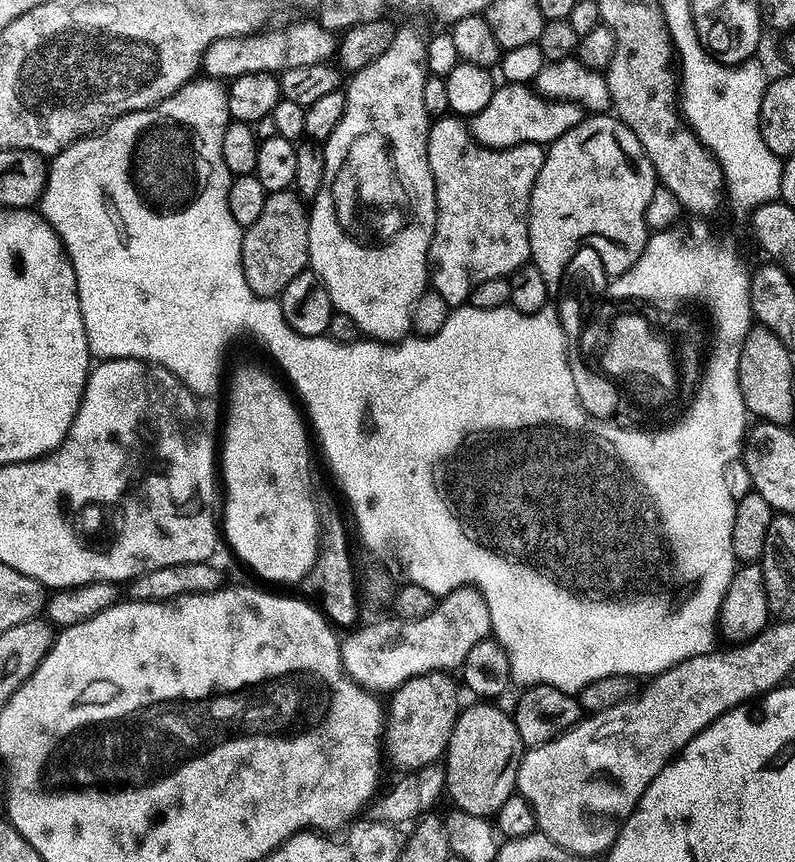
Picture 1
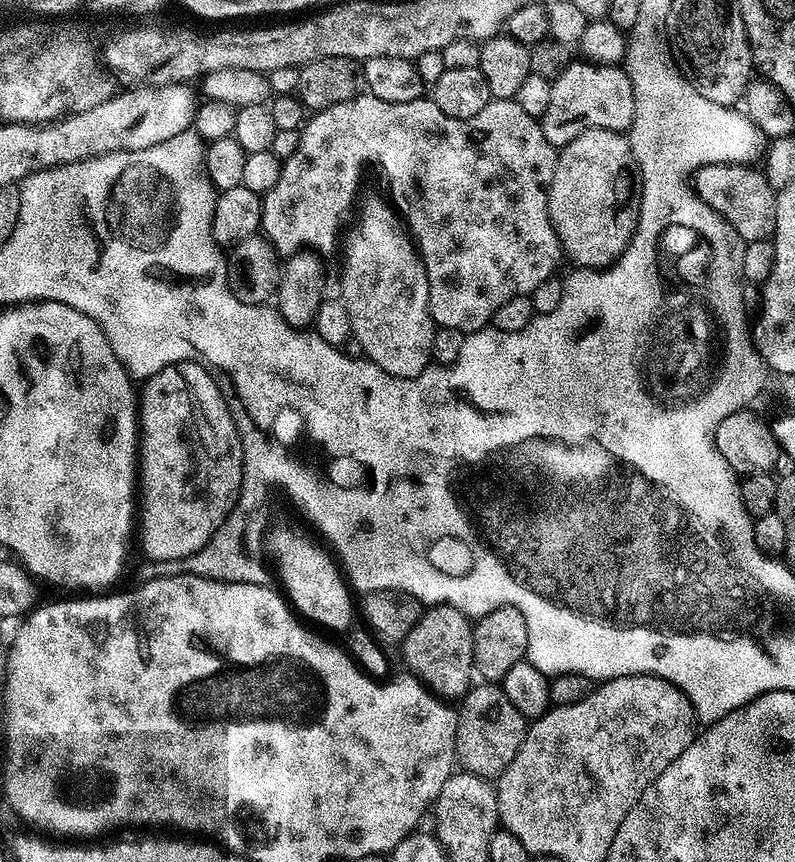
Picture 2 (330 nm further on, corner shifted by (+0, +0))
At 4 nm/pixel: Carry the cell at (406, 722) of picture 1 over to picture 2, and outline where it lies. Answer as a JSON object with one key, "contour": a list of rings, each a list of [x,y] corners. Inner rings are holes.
{"contour":[[[433,604],[425,607],[417,624],[402,641],[404,664],[408,667],[405,669],[440,697],[463,698],[474,684],[473,627],[470,617],[454,606]]]}

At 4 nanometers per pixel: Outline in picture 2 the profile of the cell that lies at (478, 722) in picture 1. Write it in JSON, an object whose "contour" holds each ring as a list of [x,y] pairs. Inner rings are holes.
{"contour":[[[492,682],[477,683],[468,689],[458,704],[456,759],[465,772],[485,778],[499,778],[506,766],[514,762],[514,754],[518,754],[518,746],[522,746],[525,731],[526,717],[514,710],[503,687]]]}

